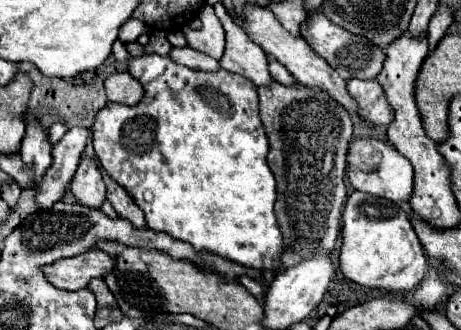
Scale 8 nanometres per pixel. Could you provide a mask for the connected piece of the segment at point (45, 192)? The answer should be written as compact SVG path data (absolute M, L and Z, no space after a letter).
M71 128L67 134L53 146L53 164L47 170L47 176L43 176L43 184L39 184L35 202L37 206L51 208L51 204L63 200L67 186L79 166L79 160L83 156L85 144L89 138L87 128Z

